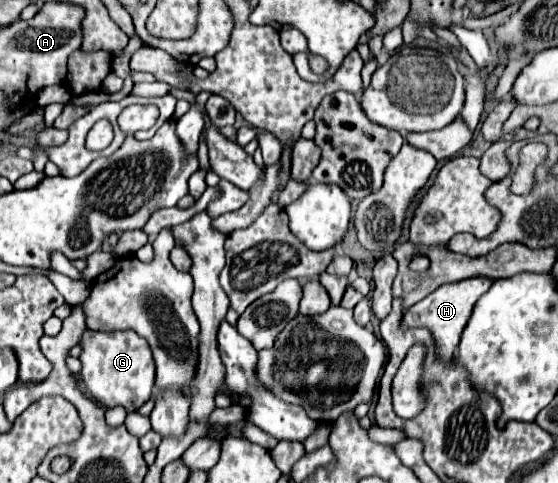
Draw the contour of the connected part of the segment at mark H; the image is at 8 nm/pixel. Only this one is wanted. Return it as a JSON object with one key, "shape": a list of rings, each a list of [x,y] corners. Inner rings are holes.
{"shape":[[[476,276],[476,278],[468,278],[468,280],[460,280],[454,284],[442,284],[438,290],[434,290],[432,294],[428,294],[424,300],[416,302],[412,308],[408,308],[408,316],[404,318],[406,326],[414,326],[414,324],[426,324],[426,328],[430,328],[434,332],[434,338],[438,340],[438,352],[442,352],[442,356],[452,358],[460,338],[462,338],[462,330],[466,328],[466,322],[470,320],[472,308],[478,302],[478,298],[490,290],[490,286],[494,284],[494,280],[484,278],[484,276]]]}

